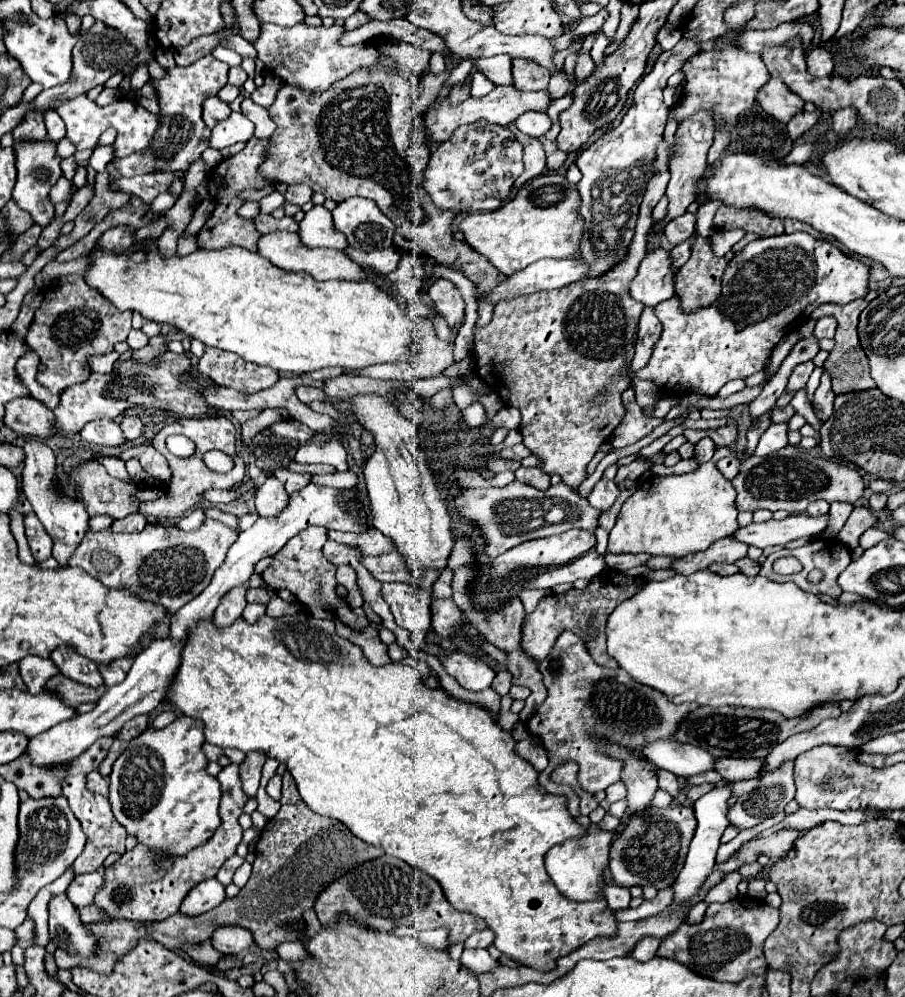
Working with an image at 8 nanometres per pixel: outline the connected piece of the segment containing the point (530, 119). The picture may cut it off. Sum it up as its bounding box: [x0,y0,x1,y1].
[513,111,551,137]

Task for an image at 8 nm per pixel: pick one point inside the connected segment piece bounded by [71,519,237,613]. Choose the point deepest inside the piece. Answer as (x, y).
(164, 557)

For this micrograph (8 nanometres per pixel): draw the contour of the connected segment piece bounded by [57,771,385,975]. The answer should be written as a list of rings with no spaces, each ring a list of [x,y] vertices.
[[[289,771],[283,773],[283,797],[281,797],[281,809],[279,813],[267,823],[267,827],[261,833],[261,839],[257,843],[257,859],[253,863],[253,873],[247,881],[247,885],[241,889],[241,893],[233,899],[225,899],[219,907],[211,909],[209,913],[203,913],[199,917],[181,917],[181,913],[175,913],[173,917],[165,919],[165,921],[157,921],[157,923],[137,923],[137,921],[101,921],[101,923],[93,923],[89,925],[89,929],[93,929],[93,933],[97,933],[99,937],[99,957],[93,959],[79,959],[79,957],[71,957],[63,951],[57,951],[57,965],[61,969],[73,969],[73,959],[77,963],[81,963],[85,969],[91,969],[99,975],[111,975],[114,964],[117,960],[128,952],[138,943],[141,938],[147,937],[155,939],[159,943],[163,943],[167,949],[179,949],[181,943],[197,943],[197,941],[205,941],[211,937],[213,929],[219,929],[221,925],[239,925],[249,929],[255,935],[255,941],[261,949],[277,949],[281,943],[287,941],[295,941],[299,937],[303,937],[301,929],[305,927],[305,919],[303,913],[309,909],[315,909],[315,901],[321,895],[321,889],[325,889],[325,885],[333,883],[333,879],[345,875],[349,869],[377,859],[381,857],[385,851],[381,847],[373,847],[365,841],[361,841],[359,837],[355,837],[353,833],[349,833],[349,829],[345,829],[345,825],[341,825],[341,821],[333,821],[331,817],[321,817],[319,813],[313,813],[303,801],[301,795],[297,793],[297,785],[293,785],[293,777],[289,777]]]

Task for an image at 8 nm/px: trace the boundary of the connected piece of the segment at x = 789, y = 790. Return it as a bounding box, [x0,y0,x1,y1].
[729,763,795,829]

